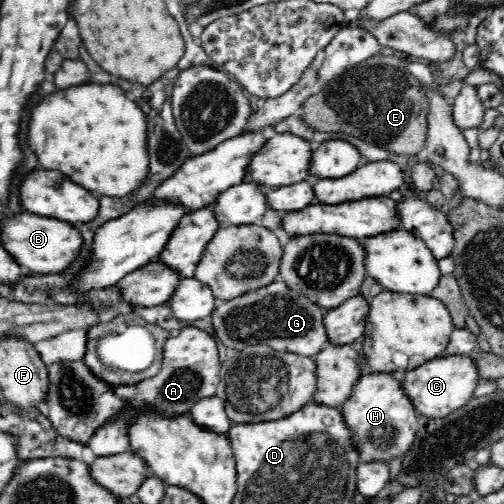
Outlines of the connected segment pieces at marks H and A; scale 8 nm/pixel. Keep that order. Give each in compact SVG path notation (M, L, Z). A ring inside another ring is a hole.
M391 373L360 375L350 398L340 409L352 444L358 451L358 464L374 461L389 464L395 457L403 457L410 450L419 429L418 412L404 395L400 381Z
M194 327L180 328L178 335L168 336L165 340L162 347L162 361L159 372L154 377L140 380L138 384L134 384L135 393L124 402L124 406L119 408L108 421L94 430L94 434L90 436L87 444L95 456L111 456L116 453L127 452L129 450L129 428L136 418L140 418L144 414L156 414L161 418L178 418L178 416L189 414L191 408L201 398L211 397L216 394L217 384L220 380L218 376L220 367L218 348L216 342L214 342L214 336L210 336L206 331Z

